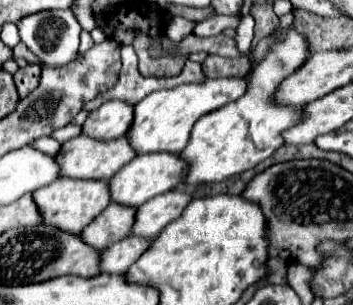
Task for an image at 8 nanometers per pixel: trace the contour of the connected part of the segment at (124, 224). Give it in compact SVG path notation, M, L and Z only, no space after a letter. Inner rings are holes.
M110 203L82 233L80 237L86 241L86 245L102 251L108 245L114 245L116 241L128 237L130 227L134 223L134 211L130 207Z

